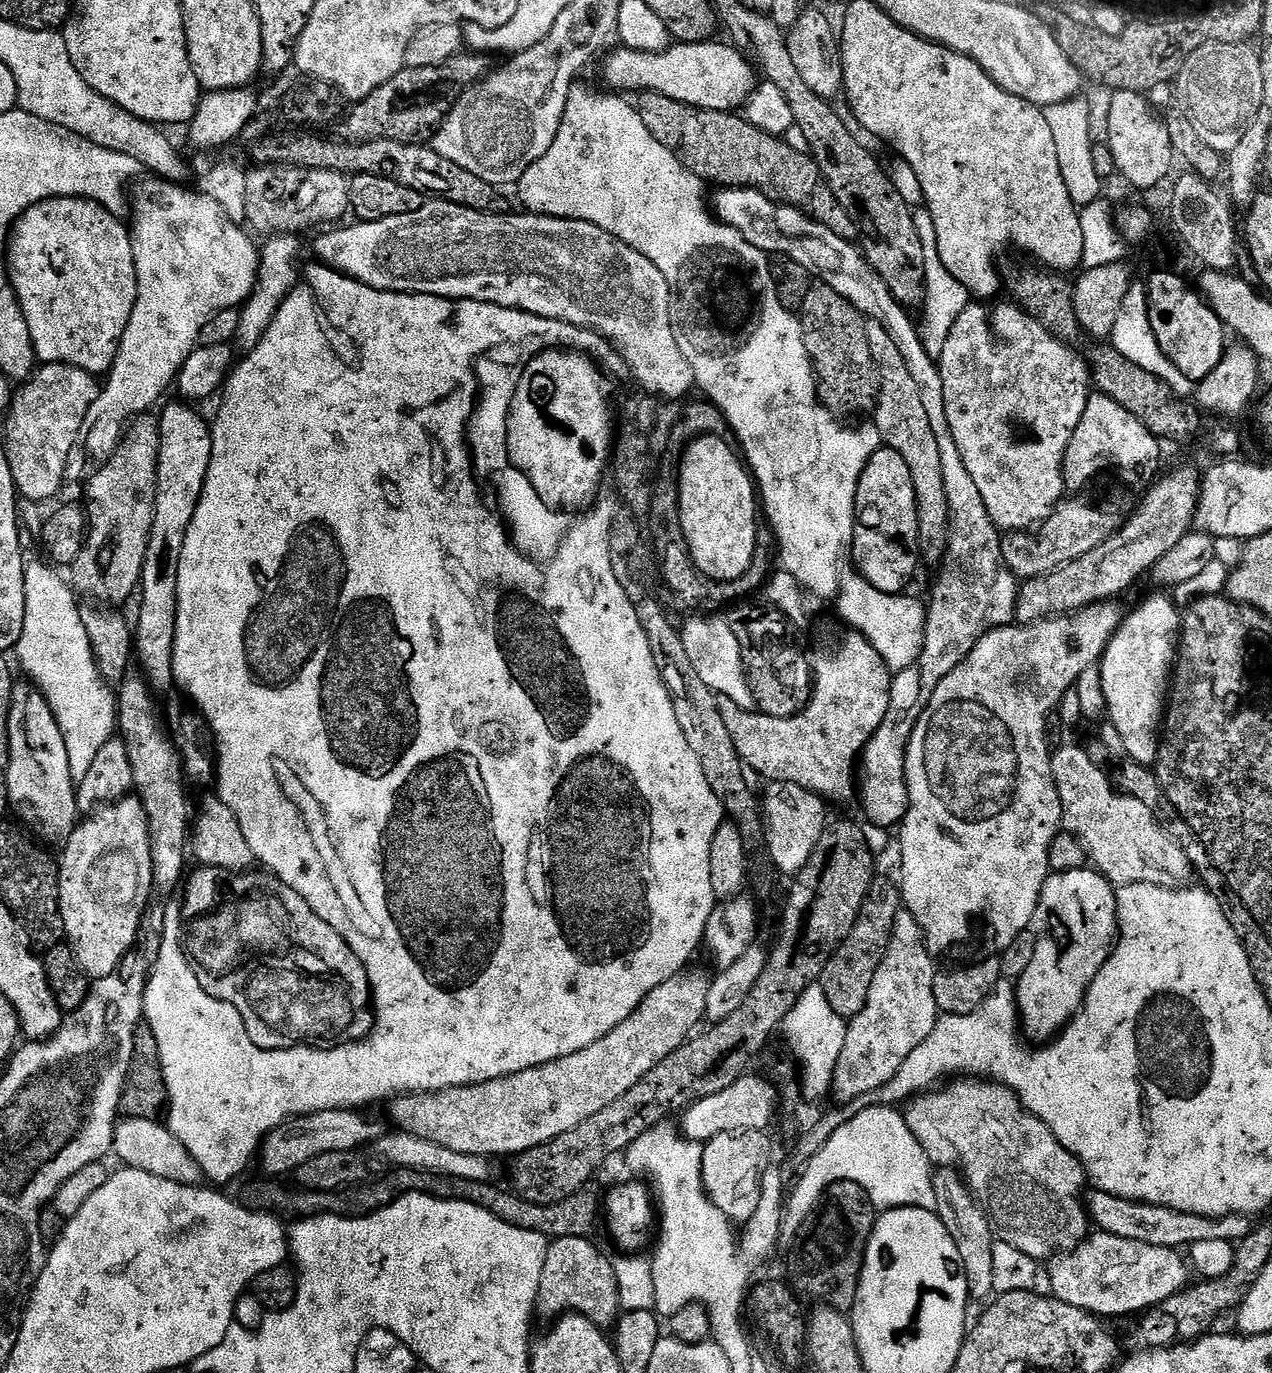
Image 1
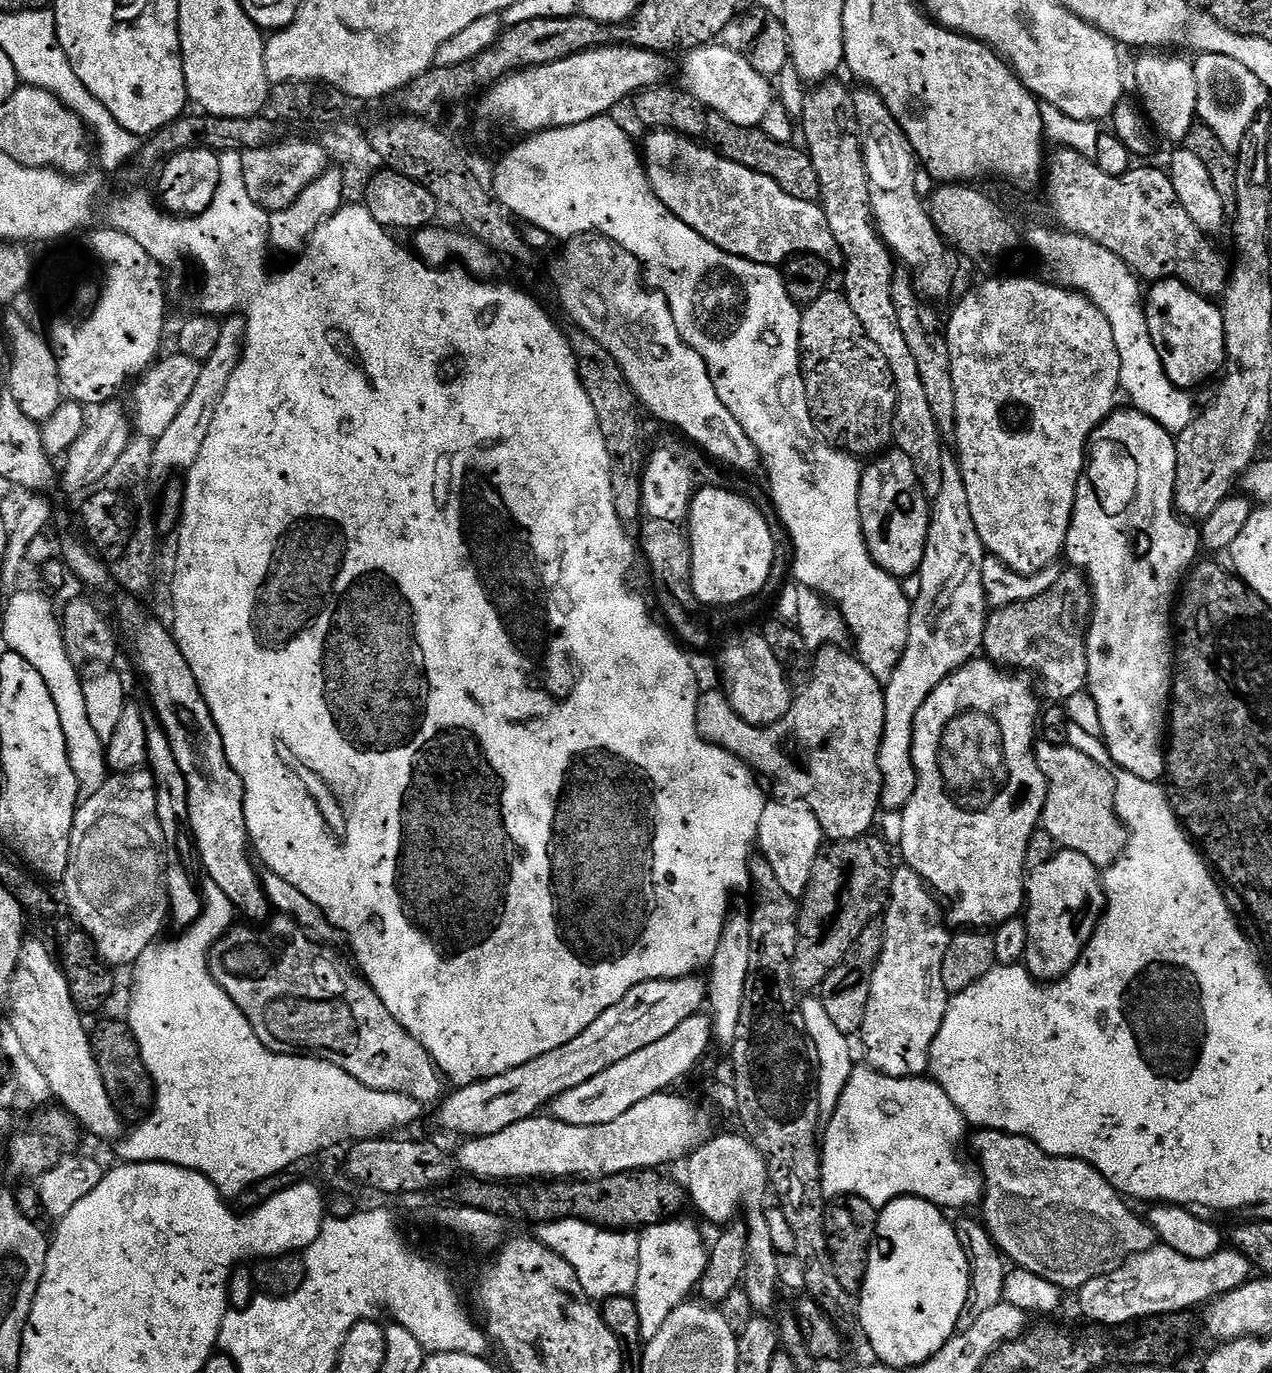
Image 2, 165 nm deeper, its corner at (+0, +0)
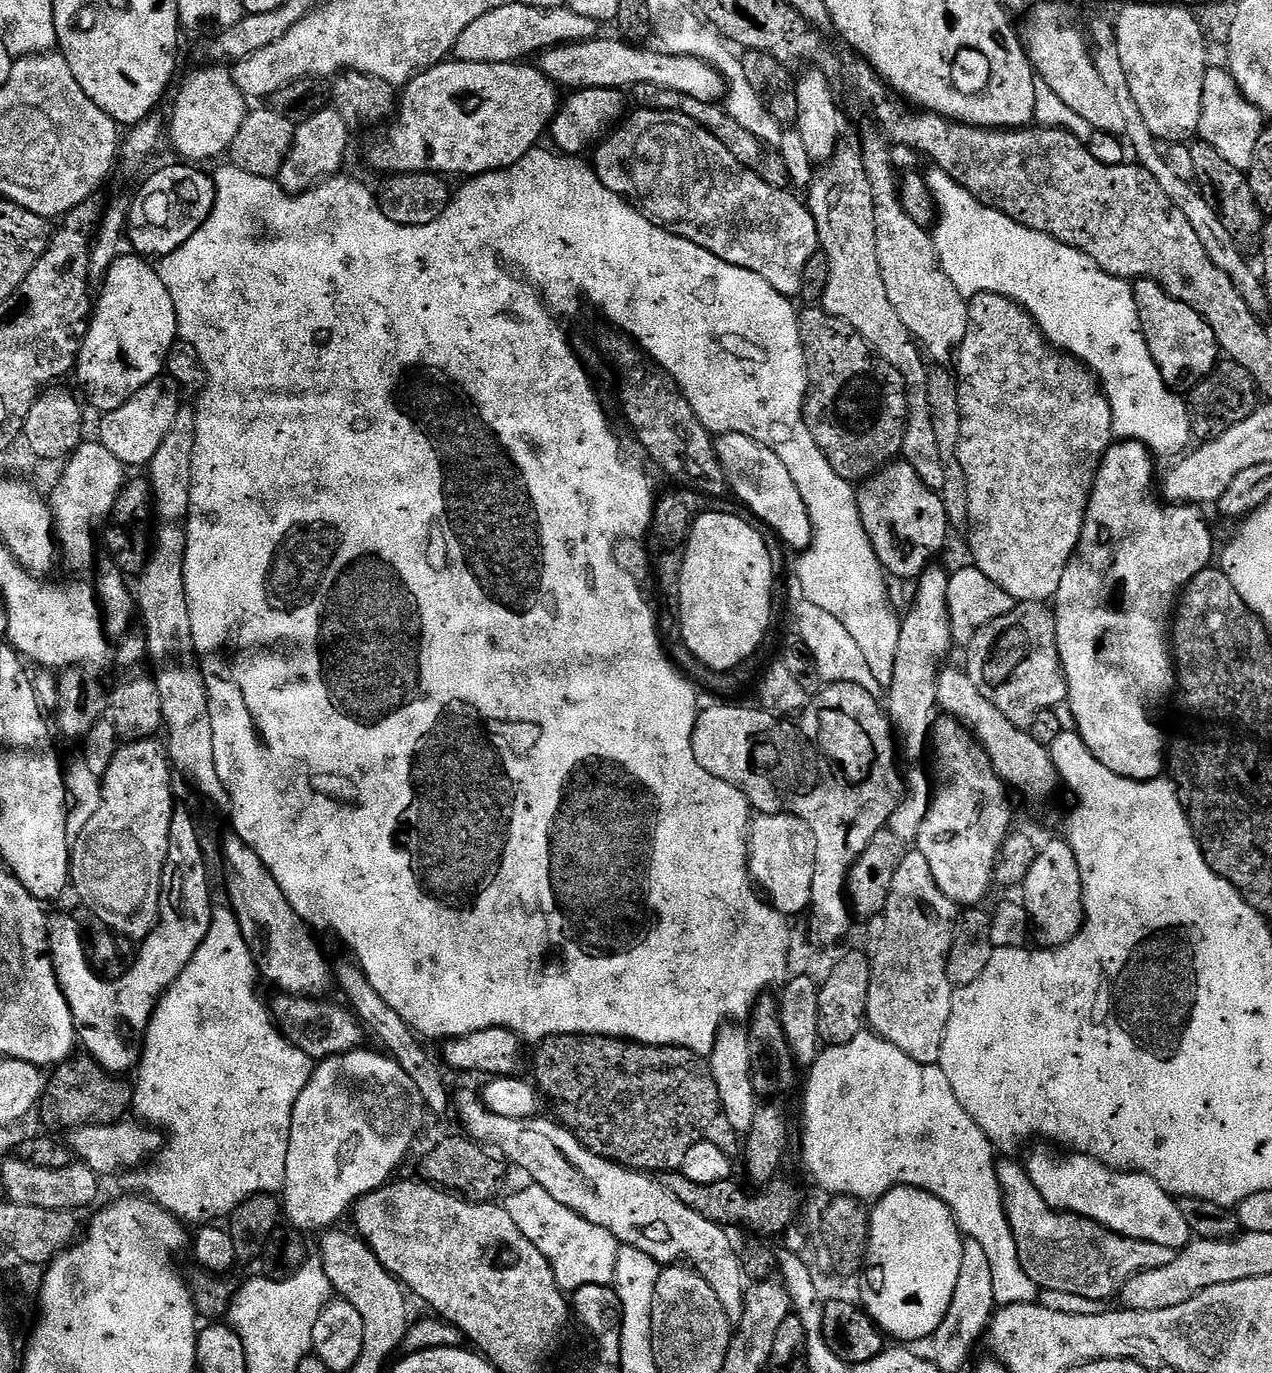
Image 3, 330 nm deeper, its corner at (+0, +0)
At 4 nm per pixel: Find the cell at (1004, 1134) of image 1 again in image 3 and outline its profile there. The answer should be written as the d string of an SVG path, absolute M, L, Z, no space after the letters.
M1008 1160L999 1161L998 1175L1020 1268L1036 1283L1037 1289L1074 1294L1078 1298L1099 1302L1110 1299L1115 1292L1117 1295L1124 1283L1139 1272L1161 1268L1172 1260L1174 1252L1171 1248L1128 1240L1092 1221L1051 1210L1025 1173Z

